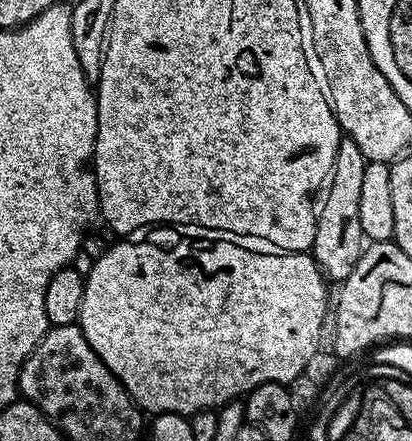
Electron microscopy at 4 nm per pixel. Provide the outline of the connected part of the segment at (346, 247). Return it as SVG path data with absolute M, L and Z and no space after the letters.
M342 139L337 148L333 171L329 175L327 188L324 190L325 202L320 202L317 209L317 230L315 231L315 243L311 250L311 256L317 261L317 266L325 274L330 282L340 283L355 271L355 263L364 255L367 248L367 238L363 231L363 222L359 220L359 190L363 188L363 171L366 167L366 159L363 151L359 151L359 143L348 139Z

